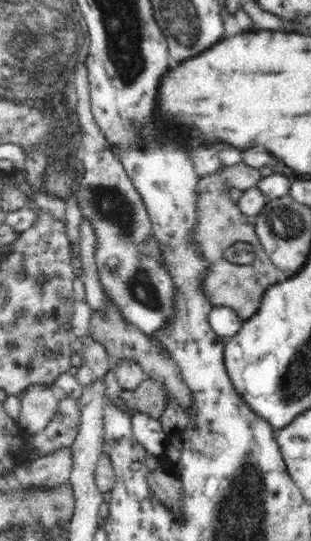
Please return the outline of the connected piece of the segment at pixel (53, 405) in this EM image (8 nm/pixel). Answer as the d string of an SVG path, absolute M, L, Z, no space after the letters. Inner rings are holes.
M32 384L20 395L21 411L16 420L28 434L42 433L46 425L58 411L58 402L54 391L44 384Z

